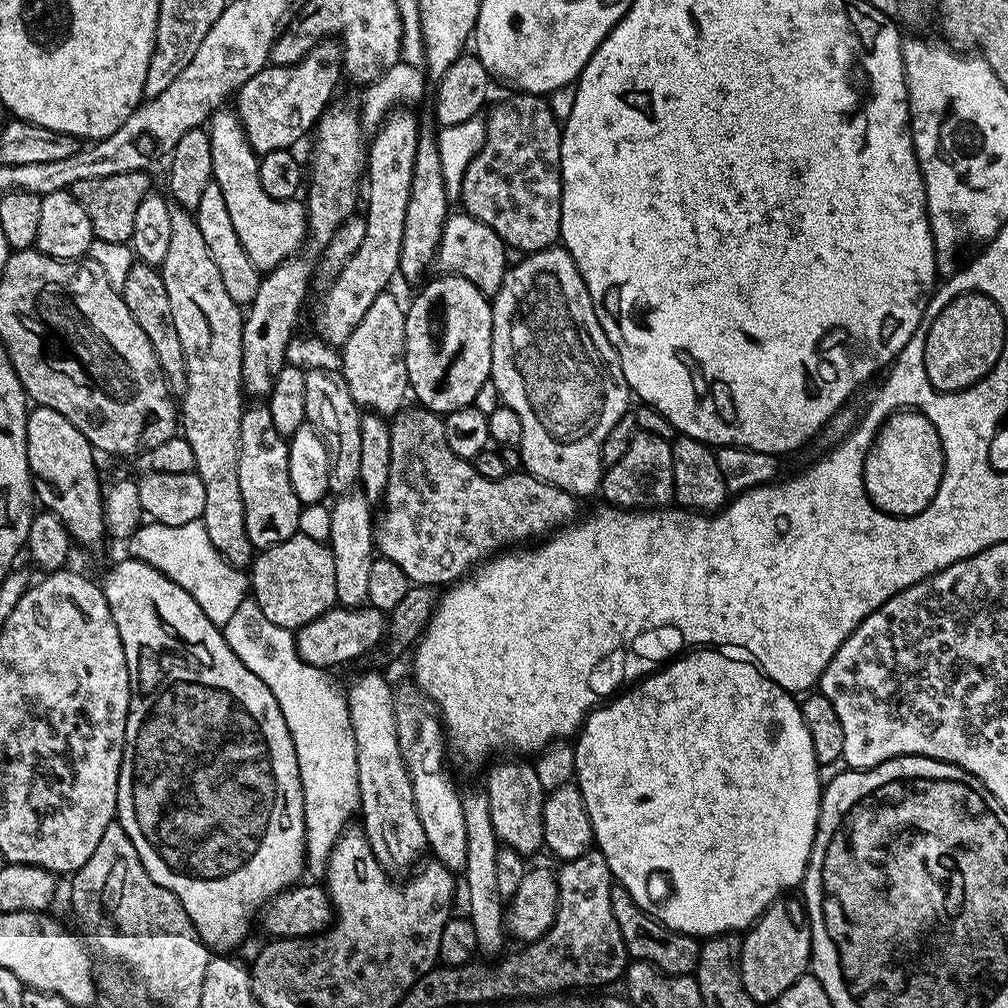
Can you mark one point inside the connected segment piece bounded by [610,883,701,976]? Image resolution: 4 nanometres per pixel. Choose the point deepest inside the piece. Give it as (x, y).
(676, 954)

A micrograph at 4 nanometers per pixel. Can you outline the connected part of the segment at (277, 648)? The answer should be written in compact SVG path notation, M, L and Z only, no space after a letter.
M244 600L242 606L234 610L230 622L222 625L222 631L230 650L238 654L246 670L266 682L270 694L274 694L274 702L278 702L278 710L282 710L282 718L286 718L298 754L304 791L306 872L312 878L323 877L338 838L349 827L351 820L348 819L357 815L360 806L358 754L345 693L336 689L325 669L310 666L300 657L295 635L287 628L274 626L255 600Z

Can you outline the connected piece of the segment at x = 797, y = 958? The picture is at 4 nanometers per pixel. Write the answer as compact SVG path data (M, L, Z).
M781 898L774 904L769 904L765 912L760 915L760 919L747 929L740 946L740 973L742 974L742 986L746 986L746 994L757 1006L766 1006L782 990L794 986L794 982L799 976L805 975L809 971L812 959L812 927L808 925L807 911L799 899L788 900Z

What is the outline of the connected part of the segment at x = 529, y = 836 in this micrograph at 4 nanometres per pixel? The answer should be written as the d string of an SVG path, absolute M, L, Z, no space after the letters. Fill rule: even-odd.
M512 758L496 764L488 772L486 791L490 802L490 822L494 822L494 834L501 845L518 850L525 858L532 858L536 851L544 848L542 834L542 810L545 790L538 782L535 763L524 758Z

